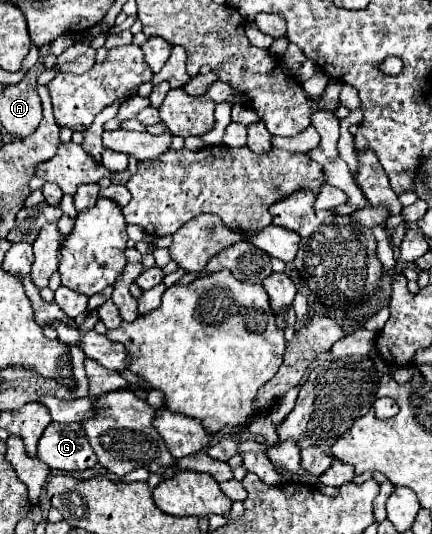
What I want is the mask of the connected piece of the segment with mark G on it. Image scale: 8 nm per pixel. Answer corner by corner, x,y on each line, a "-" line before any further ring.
52,421
38,441
36,457
60,471
84,471
98,463
80,423
60,425

